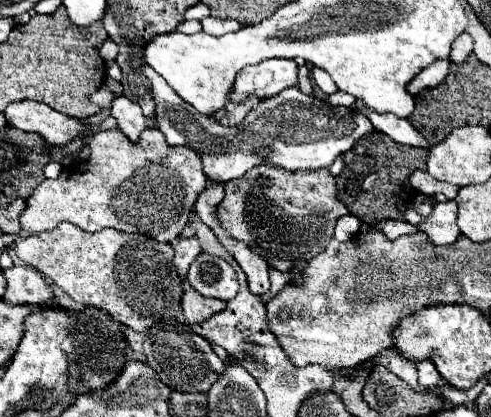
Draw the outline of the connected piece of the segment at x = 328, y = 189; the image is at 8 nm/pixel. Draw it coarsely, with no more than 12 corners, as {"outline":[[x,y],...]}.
{"outline":[[328,170],[226,182],[220,226],[272,268],[318,256],[348,208]]}

